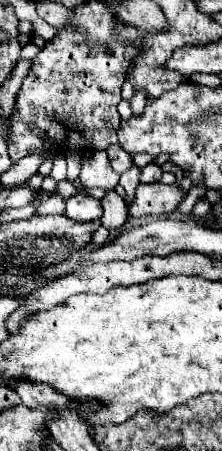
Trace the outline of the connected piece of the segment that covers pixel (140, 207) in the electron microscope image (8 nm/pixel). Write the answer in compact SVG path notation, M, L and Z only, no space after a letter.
M140 183L136 187L136 197L130 203L130 215L142 217L142 215L168 215L172 213L184 193L178 189L178 185L164 185L164 183Z

